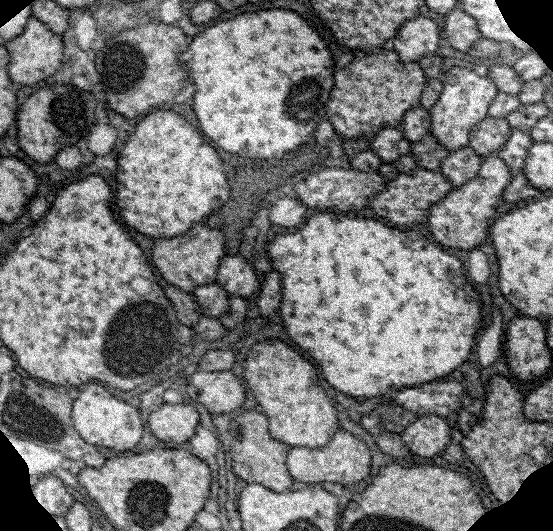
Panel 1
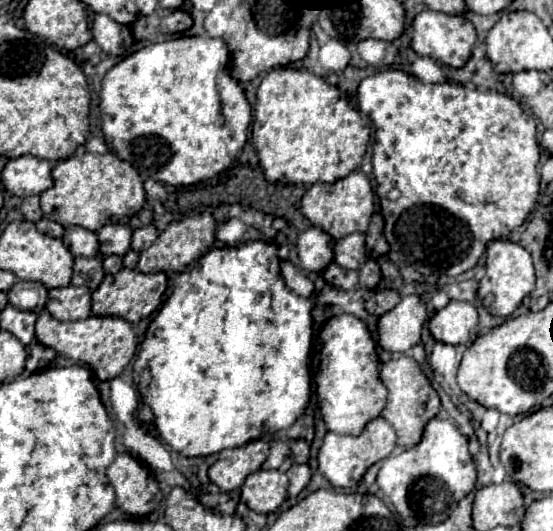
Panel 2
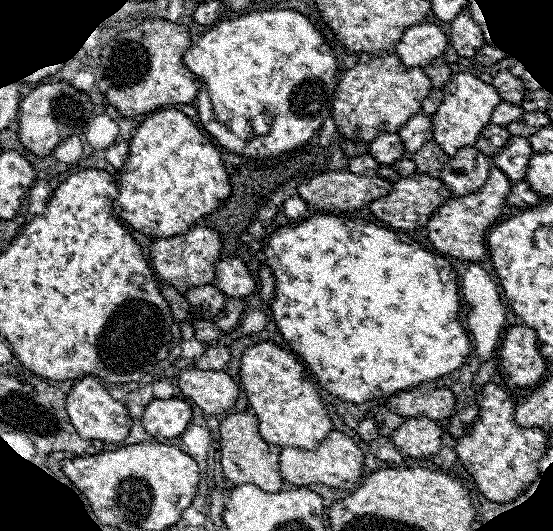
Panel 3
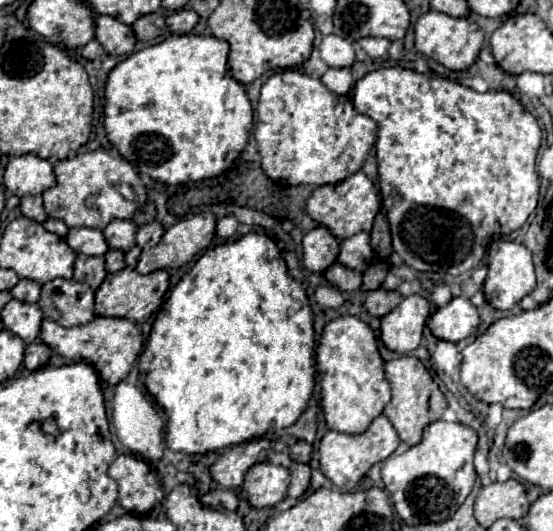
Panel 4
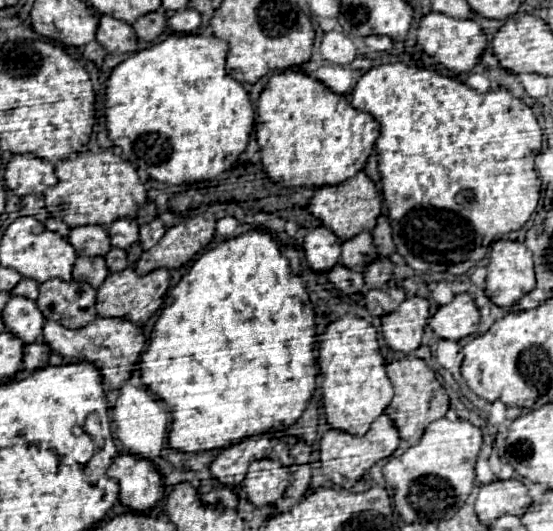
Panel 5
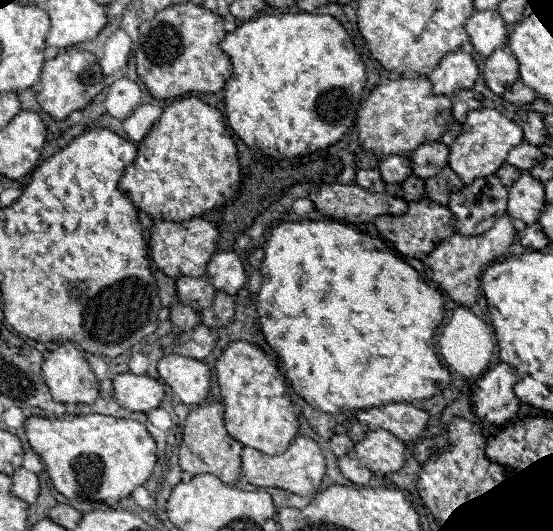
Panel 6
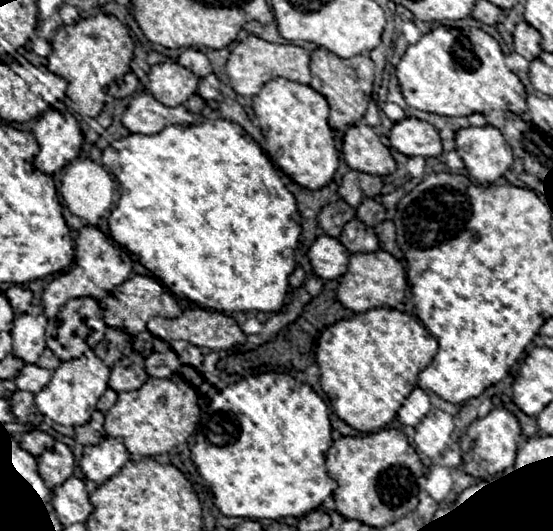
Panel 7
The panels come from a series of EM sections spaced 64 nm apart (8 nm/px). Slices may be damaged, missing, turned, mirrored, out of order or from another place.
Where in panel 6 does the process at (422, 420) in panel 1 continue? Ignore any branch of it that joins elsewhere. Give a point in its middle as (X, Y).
(382, 451)

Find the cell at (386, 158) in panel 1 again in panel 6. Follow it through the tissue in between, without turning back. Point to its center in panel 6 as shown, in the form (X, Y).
(394, 170)

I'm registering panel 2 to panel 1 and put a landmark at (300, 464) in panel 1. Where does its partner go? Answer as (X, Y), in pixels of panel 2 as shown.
(381, 435)

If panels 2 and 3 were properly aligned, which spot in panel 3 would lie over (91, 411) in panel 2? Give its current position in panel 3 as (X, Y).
(511, 272)

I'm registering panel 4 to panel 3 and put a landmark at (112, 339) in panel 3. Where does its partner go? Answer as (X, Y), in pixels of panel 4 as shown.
(451, 226)

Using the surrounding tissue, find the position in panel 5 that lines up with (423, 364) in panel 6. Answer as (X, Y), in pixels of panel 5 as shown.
(189, 420)

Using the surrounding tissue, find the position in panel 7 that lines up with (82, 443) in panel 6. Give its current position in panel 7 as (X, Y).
(468, 85)

